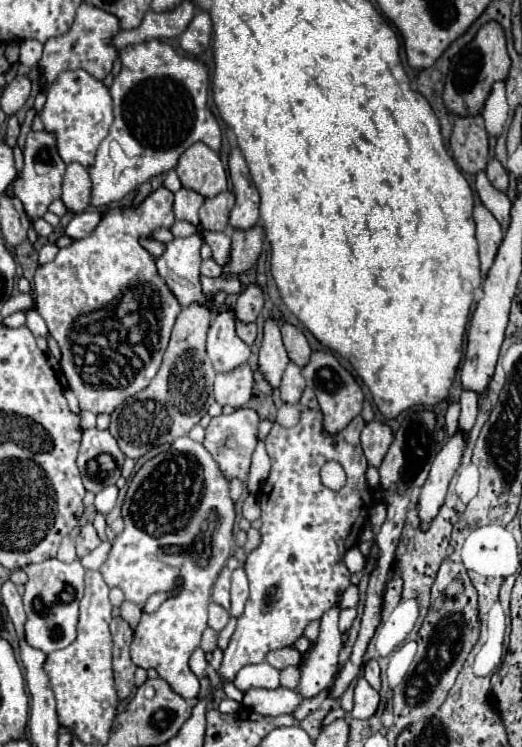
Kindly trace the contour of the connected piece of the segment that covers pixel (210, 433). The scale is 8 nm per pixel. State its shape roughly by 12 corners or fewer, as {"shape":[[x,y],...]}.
{"shape":[[259,416],[211,418],[203,446],[225,478],[245,480]]}

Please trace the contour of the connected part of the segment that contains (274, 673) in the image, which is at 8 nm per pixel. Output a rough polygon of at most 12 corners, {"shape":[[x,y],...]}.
{"shape":[[267,662],[239,670],[235,688],[279,688],[279,670]]}

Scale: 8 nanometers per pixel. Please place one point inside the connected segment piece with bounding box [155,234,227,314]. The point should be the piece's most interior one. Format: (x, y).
(179, 266)

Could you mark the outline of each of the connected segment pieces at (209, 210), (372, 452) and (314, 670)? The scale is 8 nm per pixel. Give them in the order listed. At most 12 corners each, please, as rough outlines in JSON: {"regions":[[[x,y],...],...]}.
{"regions":[[[235,194],[207,198],[199,210],[201,226],[223,232]],[[371,420],[361,432],[369,466],[379,466],[393,442],[387,424]],[[339,602],[321,616],[301,664],[299,694],[315,698],[339,672]]]}

